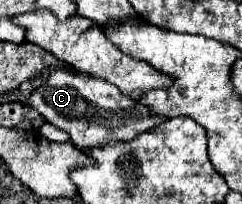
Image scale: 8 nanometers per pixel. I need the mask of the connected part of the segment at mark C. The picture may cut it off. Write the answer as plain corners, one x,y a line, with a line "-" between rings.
56,67
56,69
52,69
48,75
46,75
46,79
44,79
44,83
38,87
38,89
34,89
32,93
30,93
30,97
28,97
28,101
24,101
24,105
28,105
28,107
32,107
32,109
36,109
42,117
44,117
44,121
46,123
52,123
52,125
56,125
58,129
62,129
62,131
66,131
70,137
72,137
72,143
78,147
78,149
86,149
86,147
96,147
96,145
106,145
108,141
126,141
126,139
132,139
132,137
136,137
136,133
142,133
142,131
148,131
148,129
152,129
152,127
156,127
156,125
160,125
162,121
166,121
166,119
162,119
162,117
154,117
154,115
150,115
148,113
148,107
144,107
144,105
140,105
138,101
134,101
132,97
128,97
128,95
124,95
124,93
120,93
120,89
116,87
116,85
112,85
112,83
108,83
108,81
100,81
98,77
92,77
92,75
88,75
88,73
80,73
80,71
74,71
74,69
62,69
62,67

